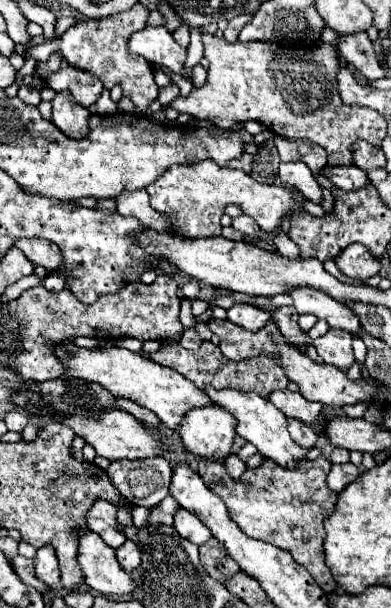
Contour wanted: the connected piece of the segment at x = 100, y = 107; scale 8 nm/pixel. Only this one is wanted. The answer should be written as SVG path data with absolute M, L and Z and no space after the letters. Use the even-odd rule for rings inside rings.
M105 89L105 91L101 93L99 101L97 101L93 107L89 107L89 111L91 111L93 115L101 115L101 113L105 113L105 115L113 115L113 113L117 111L117 105L111 101L111 97L109 97L109 91Z

